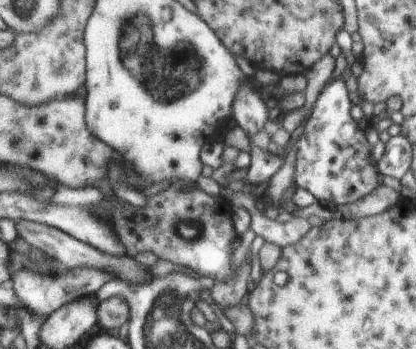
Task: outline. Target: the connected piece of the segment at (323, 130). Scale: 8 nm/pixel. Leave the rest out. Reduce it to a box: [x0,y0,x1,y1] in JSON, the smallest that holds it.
[294,77,377,206]

